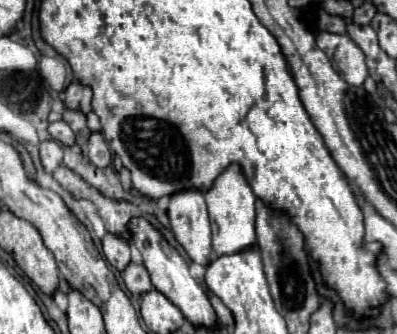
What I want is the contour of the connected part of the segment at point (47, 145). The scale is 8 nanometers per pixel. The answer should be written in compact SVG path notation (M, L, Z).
M48 140L40 144L40 160L46 172L54 172L62 164L62 156L64 156L62 144L58 144L56 140Z

